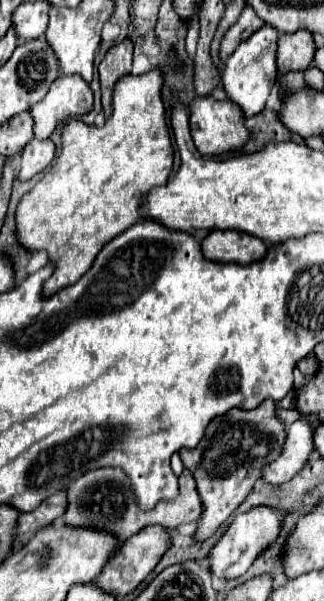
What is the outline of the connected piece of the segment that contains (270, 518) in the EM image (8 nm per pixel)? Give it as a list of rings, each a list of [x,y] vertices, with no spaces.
[[[260,505],[260,507],[250,509],[248,513],[236,515],[234,521],[230,523],[228,531],[220,537],[220,541],[210,551],[212,573],[216,577],[226,577],[226,579],[234,579],[234,577],[244,575],[250,569],[250,565],[256,561],[256,557],[278,539],[286,515],[288,515],[286,511],[274,511],[268,505]]]

